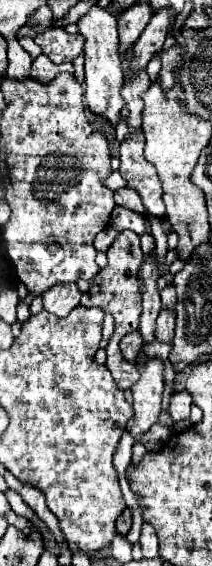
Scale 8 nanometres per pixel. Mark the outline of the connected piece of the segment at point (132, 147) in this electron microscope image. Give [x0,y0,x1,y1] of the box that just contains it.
[119,133,165,217]

